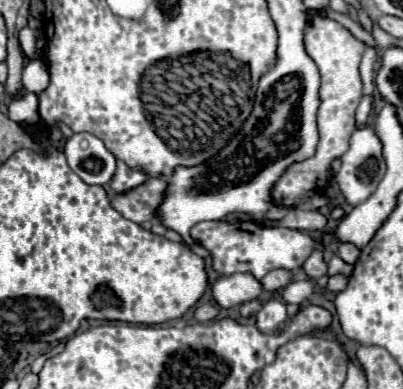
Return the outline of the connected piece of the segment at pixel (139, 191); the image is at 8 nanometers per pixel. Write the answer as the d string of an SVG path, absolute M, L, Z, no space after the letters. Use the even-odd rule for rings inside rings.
M149 179L141 187L115 195L111 199L113 209L117 209L125 219L135 223L145 223L157 219L157 205L161 205L161 193L165 193L165 179Z

